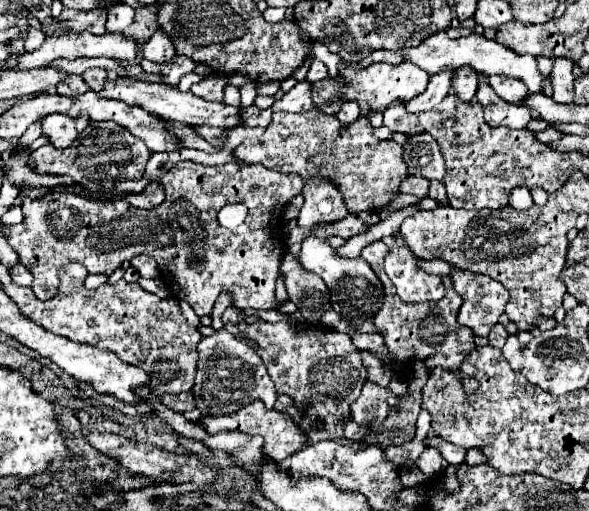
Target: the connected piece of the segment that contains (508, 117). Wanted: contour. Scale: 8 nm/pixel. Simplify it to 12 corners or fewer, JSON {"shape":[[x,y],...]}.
{"shape":[[478,76],[476,100],[488,126],[526,128],[530,110],[498,98]]}

